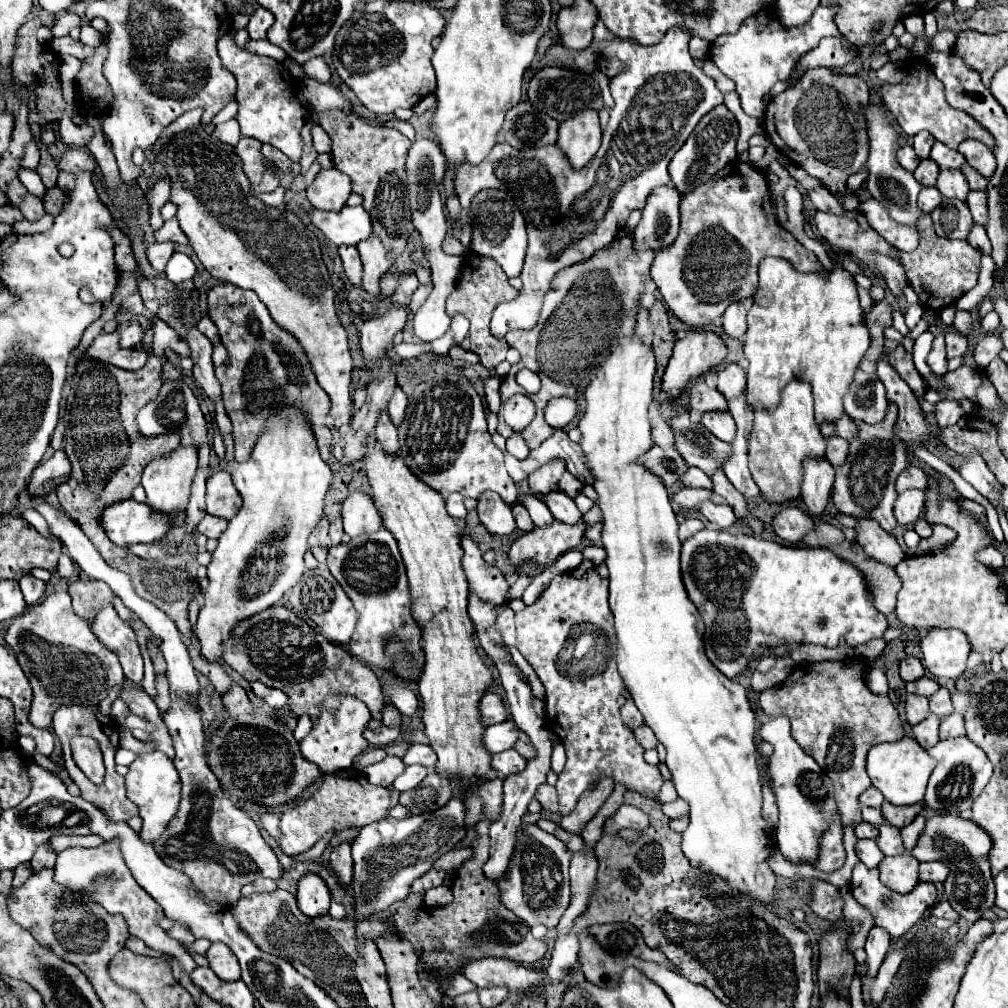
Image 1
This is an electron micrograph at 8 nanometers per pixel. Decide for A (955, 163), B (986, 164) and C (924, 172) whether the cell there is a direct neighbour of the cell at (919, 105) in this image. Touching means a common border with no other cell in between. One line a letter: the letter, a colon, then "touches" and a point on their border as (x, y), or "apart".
A: touches (945, 145)
B: touches (975, 139)
C: apart

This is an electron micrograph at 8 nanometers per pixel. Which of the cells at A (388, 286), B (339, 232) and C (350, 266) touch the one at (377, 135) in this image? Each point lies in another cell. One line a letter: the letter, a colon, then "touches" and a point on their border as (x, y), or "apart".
A: touches (379, 283)
B: touches (371, 225)
C: touches (361, 263)

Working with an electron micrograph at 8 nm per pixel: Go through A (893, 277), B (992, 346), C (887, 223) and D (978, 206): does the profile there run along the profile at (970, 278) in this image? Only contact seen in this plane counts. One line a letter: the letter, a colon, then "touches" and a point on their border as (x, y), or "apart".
A: touches (904, 271)
B: apart
C: touches (917, 245)
D: apart

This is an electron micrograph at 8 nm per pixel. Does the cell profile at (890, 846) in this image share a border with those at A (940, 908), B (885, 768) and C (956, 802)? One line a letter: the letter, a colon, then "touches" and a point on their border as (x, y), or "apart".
A: apart
B: apart
C: apart

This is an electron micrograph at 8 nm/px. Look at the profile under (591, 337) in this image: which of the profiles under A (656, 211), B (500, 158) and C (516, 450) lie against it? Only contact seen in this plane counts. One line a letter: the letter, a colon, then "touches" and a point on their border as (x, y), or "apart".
A: touches (639, 250)
B: touches (550, 288)
C: touches (524, 440)

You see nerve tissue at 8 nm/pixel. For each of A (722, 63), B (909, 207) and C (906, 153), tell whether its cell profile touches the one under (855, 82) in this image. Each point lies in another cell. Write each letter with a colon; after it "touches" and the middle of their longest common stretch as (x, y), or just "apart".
A: touches (780, 92)
B: touches (866, 129)
C: apart

